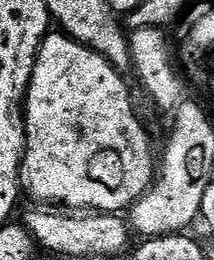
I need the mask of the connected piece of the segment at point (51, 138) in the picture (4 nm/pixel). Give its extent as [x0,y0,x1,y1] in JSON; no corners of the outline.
[19,34,157,213]

